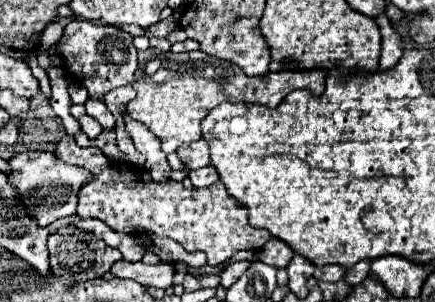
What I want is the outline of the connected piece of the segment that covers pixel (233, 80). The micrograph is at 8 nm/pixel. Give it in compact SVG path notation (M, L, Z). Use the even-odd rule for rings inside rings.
M201 50L185 52L185 54L173 54L173 52L159 54L155 62L159 64L159 68L163 68L163 80L159 78L159 82L153 82L151 78L141 78L133 82L131 86L135 88L137 98L127 104L127 114L139 120L141 124L145 124L161 140L161 150L165 154L175 152L181 144L189 144L203 138L199 124L221 102L227 100L253 102L267 108L275 108L291 90L309 88L313 80L317 80L317 84L325 82L325 74L322 70L297 74L297 78L295 74L289 72L267 72L263 76L251 78L245 76L235 64L207 56ZM205 72L217 72L217 74L205 74ZM303 78L305 78L305 86L303 86Z

